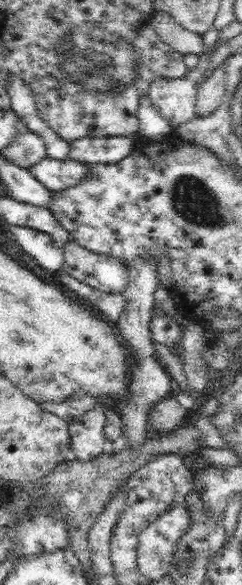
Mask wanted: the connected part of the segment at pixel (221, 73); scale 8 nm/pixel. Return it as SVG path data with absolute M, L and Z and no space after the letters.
M225 62L218 66L209 77L205 77L198 84L197 100L195 110L198 117L209 116L212 111L216 111L223 101L226 85Z

